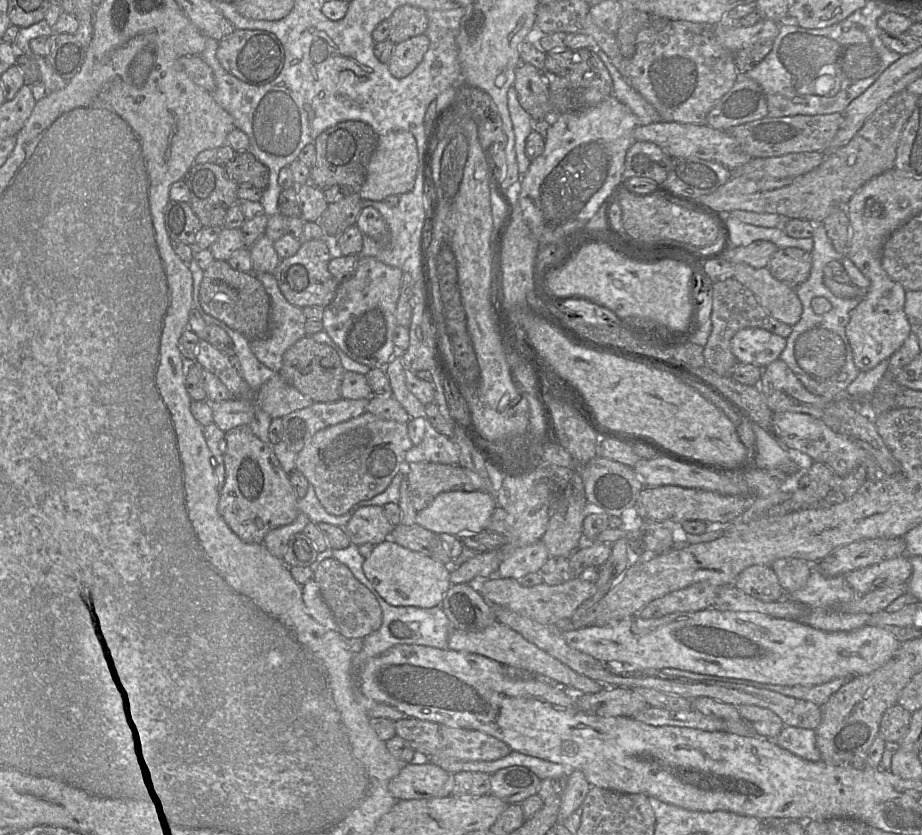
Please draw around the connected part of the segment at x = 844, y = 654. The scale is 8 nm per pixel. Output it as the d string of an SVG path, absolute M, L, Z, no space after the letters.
M716 608L674 612L659 618L636 615L605 626L565 629L563 637L573 649L615 669L675 668L781 686L814 686L835 678L849 680L869 674L887 663L901 645L891 632L877 626L831 633L801 621Z

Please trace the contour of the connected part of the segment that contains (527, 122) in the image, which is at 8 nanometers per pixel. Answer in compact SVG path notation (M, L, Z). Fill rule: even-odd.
M514 86L508 89L507 103L515 135L515 153L518 171L522 176L526 174L531 163L531 160L526 155L525 146L527 137L533 131L534 119L520 105Z

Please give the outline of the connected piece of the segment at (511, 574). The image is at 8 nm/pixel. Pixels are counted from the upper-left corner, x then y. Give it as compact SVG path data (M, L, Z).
M542 540L520 547L501 562L499 578L519 581L528 573L538 572L548 558L548 550Z

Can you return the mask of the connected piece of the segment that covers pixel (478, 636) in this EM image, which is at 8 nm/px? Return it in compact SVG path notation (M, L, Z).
M495 621L488 627L478 631L453 629L448 636L448 647L455 651L465 651L485 656L504 666L526 670L539 678L550 678L550 680L555 681L560 686L571 689L578 694L597 693L605 687L605 685L577 673L499 621Z

